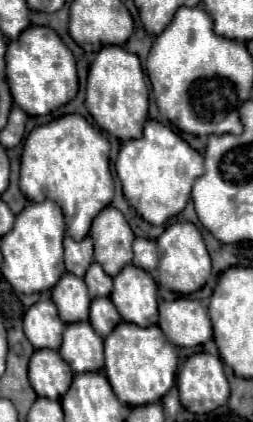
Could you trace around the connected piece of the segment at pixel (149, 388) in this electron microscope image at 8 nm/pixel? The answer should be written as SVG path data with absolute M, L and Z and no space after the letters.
M121 322L105 338L105 374L115 390L115 396L127 406L143 406L159 402L175 384L177 374L177 348L165 338L159 326L135 326Z

